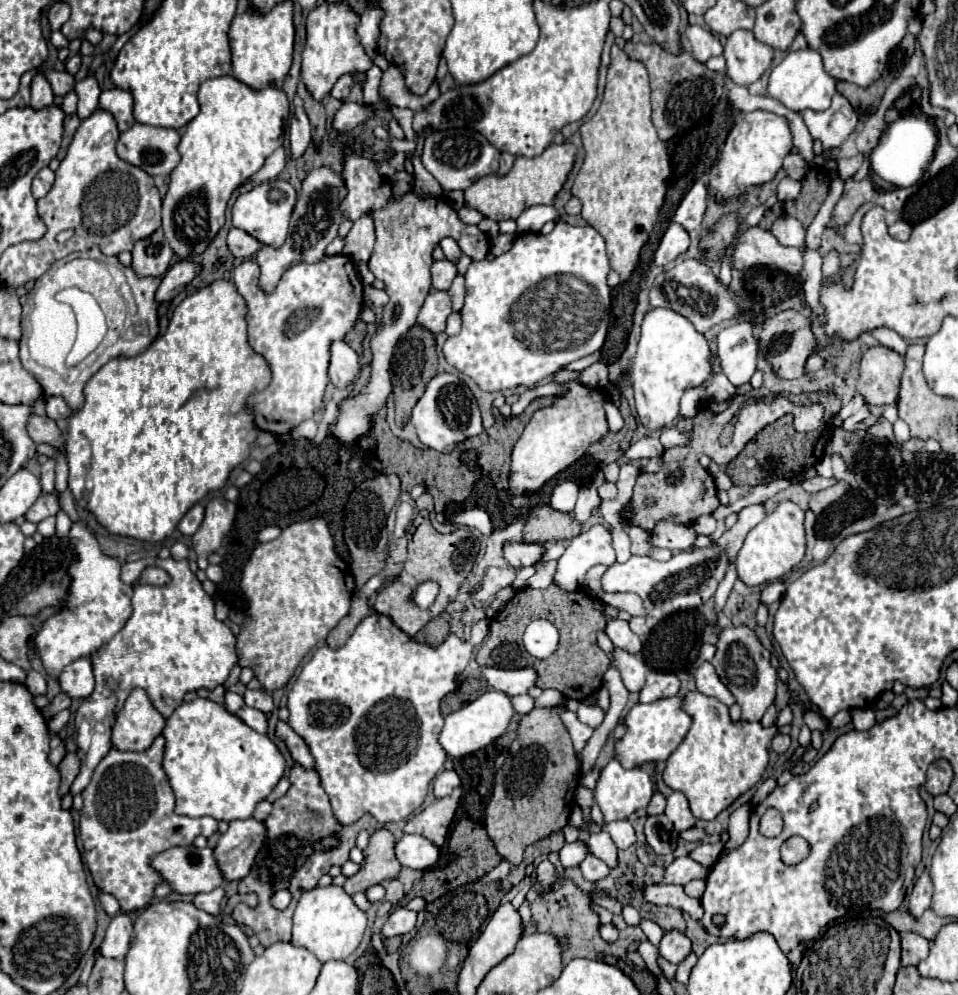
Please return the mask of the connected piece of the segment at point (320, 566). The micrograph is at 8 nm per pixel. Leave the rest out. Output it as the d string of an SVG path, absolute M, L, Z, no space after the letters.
M312 518L306 522L294 522L282 534L266 544L258 544L242 570L240 582L246 598L248 610L244 626L236 636L236 652L240 668L252 668L258 682L268 690L278 690L286 686L302 658L320 642L326 640L332 628L350 612L350 600L354 592L354 578L350 568L338 558L334 550L332 534L324 518Z

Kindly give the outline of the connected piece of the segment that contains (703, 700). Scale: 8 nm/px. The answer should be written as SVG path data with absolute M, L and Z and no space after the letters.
M688 692L682 698L682 708L692 718L692 726L682 744L666 760L662 778L672 790L678 790L688 798L696 818L714 820L762 778L768 766L768 748L776 736L776 726L762 728L760 722L732 722L728 706L700 692Z

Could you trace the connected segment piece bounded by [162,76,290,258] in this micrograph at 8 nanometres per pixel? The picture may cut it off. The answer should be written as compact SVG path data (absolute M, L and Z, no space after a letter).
M220 76L206 80L198 90L198 102L200 102L200 114L186 124L186 130L178 144L182 160L170 174L168 194L162 200L162 228L172 250L180 258L188 258L192 256L192 252L194 256L198 256L206 250L210 240L224 224L226 204L234 188L238 188L246 178L258 172L264 160L276 148L282 146L284 124L290 118L290 102L282 88L278 88L276 84L268 84L266 88L254 90L236 80L234 76Z

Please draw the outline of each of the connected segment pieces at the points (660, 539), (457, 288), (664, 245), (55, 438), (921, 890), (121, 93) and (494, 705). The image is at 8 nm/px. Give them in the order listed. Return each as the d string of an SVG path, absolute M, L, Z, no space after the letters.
M660 522L656 534L652 534L652 544L668 550L696 550L696 532L692 526L676 526L672 522Z
M456 276L454 282L452 282L452 288L448 290L450 298L452 298L452 310L458 312L464 304L464 278L462 276Z
M672 222L668 226L668 230L666 230L666 234L664 234L664 238L662 238L660 246L658 246L658 250L656 250L656 254L654 254L654 264L656 266L670 264L680 254L684 254L688 250L688 246L690 246L688 232L680 224Z
M32 414L28 418L28 424L26 424L26 430L30 434L30 438L40 444L40 442L46 442L50 446L56 446L60 448L64 444L64 438L56 426L56 422L52 422L48 416L36 416Z
M924 872L918 882L914 884L912 896L910 896L910 904L908 904L908 912L914 918L920 918L924 914L924 910L930 908L930 898L932 898L932 880L928 876L928 872Z
M104 90L100 94L100 108L112 112L120 132L126 132L136 122L132 116L132 94L128 94L126 90Z
M490 690L490 692L482 694L480 698L476 698L474 702L462 706L460 710L448 714L444 718L444 728L440 732L438 742L450 758L468 756L472 752L486 748L492 740L502 736L506 732L512 716L514 716L514 712L512 712L512 706L510 706L510 696L504 694L504 692L498 692L498 690Z

